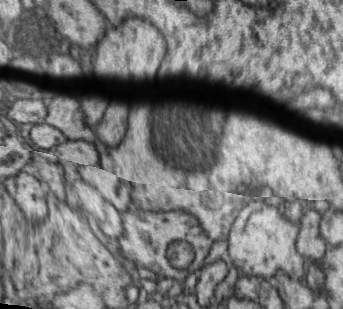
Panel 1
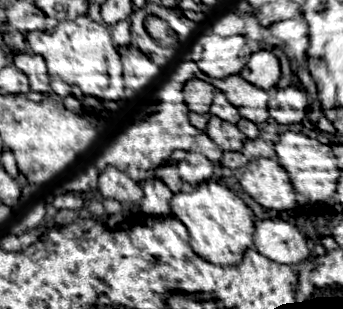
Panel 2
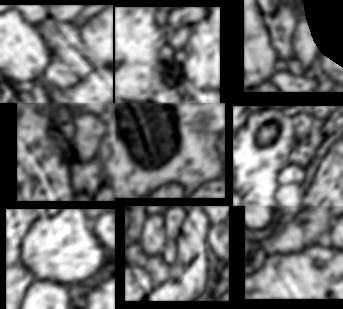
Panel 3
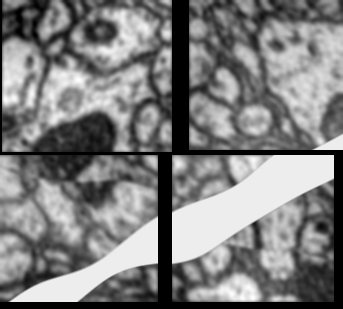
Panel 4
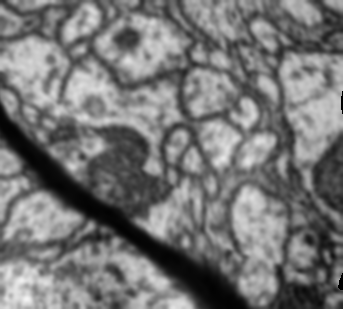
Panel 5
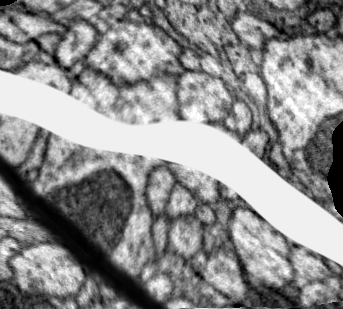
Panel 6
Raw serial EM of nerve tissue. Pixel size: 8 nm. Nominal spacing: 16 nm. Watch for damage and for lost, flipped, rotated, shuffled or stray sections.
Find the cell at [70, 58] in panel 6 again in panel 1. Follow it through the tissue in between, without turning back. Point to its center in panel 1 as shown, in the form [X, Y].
[209, 276]

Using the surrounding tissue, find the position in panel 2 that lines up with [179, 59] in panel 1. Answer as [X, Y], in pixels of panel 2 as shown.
[173, 247]

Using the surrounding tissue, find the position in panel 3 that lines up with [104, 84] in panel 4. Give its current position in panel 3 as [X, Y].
[206, 145]

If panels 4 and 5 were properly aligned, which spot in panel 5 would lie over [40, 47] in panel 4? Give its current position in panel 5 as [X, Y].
[62, 47]

